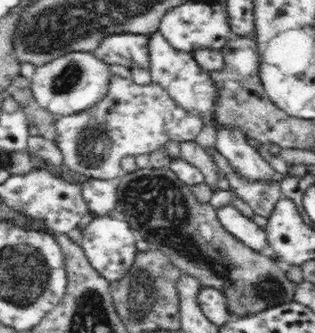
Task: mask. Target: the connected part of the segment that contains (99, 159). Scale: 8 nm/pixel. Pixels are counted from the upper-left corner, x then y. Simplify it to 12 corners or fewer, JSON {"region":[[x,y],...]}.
{"region":[[115,76],[107,98],[57,118],[63,166],[100,181],[200,119],[158,85]]}

